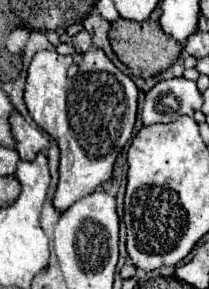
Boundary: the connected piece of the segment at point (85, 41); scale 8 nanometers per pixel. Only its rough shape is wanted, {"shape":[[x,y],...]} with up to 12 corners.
{"shape":[[79,32],[73,36],[77,52],[91,48],[91,34]]}

